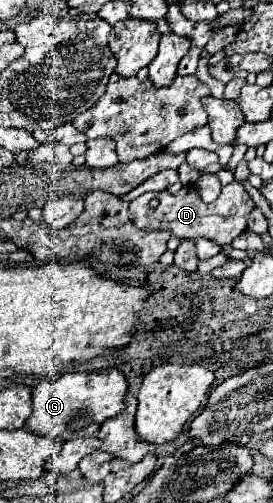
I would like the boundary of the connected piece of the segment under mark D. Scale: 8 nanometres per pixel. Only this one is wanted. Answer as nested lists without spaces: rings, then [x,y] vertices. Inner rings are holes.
[[[232,181],[230,185],[226,185],[222,189],[220,197],[214,203],[208,203],[208,205],[200,199],[196,189],[190,187],[190,185],[182,187],[176,195],[172,195],[168,191],[144,193],[130,203],[130,219],[140,229],[148,229],[148,231],[168,229],[178,239],[206,237],[206,239],[216,241],[218,245],[228,245],[228,243],[232,243],[234,237],[238,237],[242,231],[246,231],[246,227],[248,227],[246,219],[248,219],[248,213],[252,209],[254,209],[254,201],[250,199],[248,191],[238,181]],[[152,199],[158,199],[156,209],[150,207]]]

